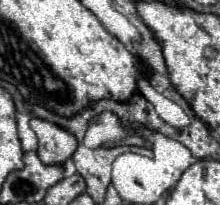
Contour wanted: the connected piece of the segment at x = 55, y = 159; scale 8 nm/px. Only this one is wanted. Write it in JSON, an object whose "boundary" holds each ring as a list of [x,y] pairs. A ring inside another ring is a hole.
{"boundary":[[[32,118],[30,128],[38,136],[38,156],[44,164],[64,164],[78,148],[76,138],[54,122]]]}

